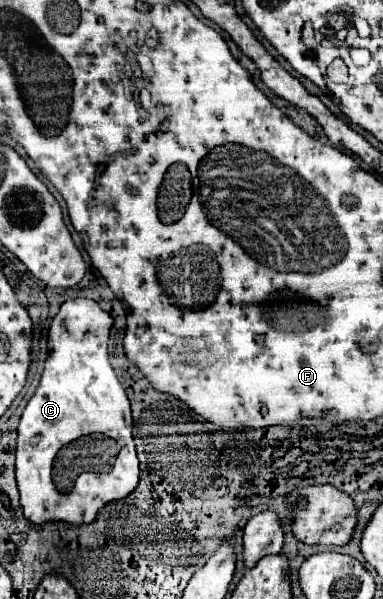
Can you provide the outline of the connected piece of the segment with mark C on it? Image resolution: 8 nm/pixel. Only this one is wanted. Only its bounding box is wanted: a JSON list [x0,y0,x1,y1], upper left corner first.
[17,298,139,526]

